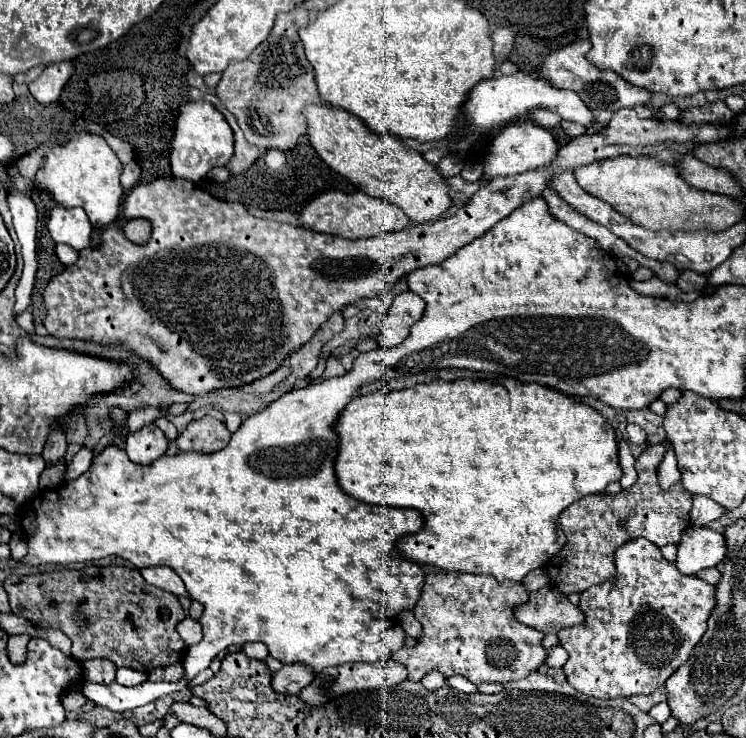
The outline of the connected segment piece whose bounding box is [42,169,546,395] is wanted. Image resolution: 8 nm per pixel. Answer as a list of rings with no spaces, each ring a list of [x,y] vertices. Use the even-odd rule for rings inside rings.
[[[538,169],[514,177],[492,179],[462,209],[440,221],[352,241],[290,223],[258,219],[250,215],[242,203],[214,199],[192,181],[158,177],[150,183],[132,187],[123,200],[120,220],[104,229],[100,247],[80,251],[78,261],[46,285],[42,293],[46,303],[44,327],[58,337],[84,337],[98,343],[124,341],[142,359],[152,361],[176,391],[186,395],[206,395],[220,387],[238,387],[284,365],[288,355],[310,341],[314,331],[332,313],[342,311],[342,307],[362,297],[376,297],[392,289],[398,279],[406,277],[412,269],[418,269],[418,265],[444,261],[462,245],[484,235],[518,205],[538,197],[544,189],[546,177],[542,177]],[[136,217],[152,223],[150,241],[144,245],[134,245],[122,235],[122,224]],[[124,271],[126,293],[122,293],[120,283]]]

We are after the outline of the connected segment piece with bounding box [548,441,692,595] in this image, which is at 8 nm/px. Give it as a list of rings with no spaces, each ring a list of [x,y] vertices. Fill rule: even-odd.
[[[666,441],[666,445],[650,445],[640,459],[636,461],[636,471],[638,471],[638,481],[634,483],[634,487],[630,491],[620,491],[618,495],[590,495],[584,497],[582,501],[576,501],[574,505],[570,505],[566,511],[562,511],[560,515],[560,525],[568,537],[566,545],[552,557],[550,560],[550,577],[552,583],[562,589],[562,593],[582,593],[592,585],[602,585],[606,581],[614,581],[616,577],[616,567],[614,567],[614,551],[624,545],[630,539],[636,537],[646,537],[648,541],[652,541],[658,547],[664,545],[678,545],[682,531],[690,525],[690,509],[692,509],[692,497],[690,493],[682,487],[682,485],[674,485],[670,491],[662,491],[658,487],[658,463],[662,461],[666,447],[670,447],[672,443]]]

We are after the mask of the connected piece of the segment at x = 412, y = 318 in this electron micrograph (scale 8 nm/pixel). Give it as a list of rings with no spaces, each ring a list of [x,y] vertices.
[[[412,291],[398,293],[394,297],[392,309],[388,313],[386,325],[384,325],[382,333],[378,335],[378,343],[382,347],[396,347],[396,345],[400,345],[408,337],[410,327],[422,317],[424,309],[426,309],[424,299],[418,297],[416,293],[412,293]]]

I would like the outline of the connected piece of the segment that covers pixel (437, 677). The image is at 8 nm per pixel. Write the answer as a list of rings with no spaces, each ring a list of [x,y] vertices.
[[[432,671],[432,673],[424,675],[420,683],[422,683],[426,689],[440,689],[440,687],[446,683],[446,679],[444,679],[444,675],[442,675],[442,673],[438,673],[438,671]]]

